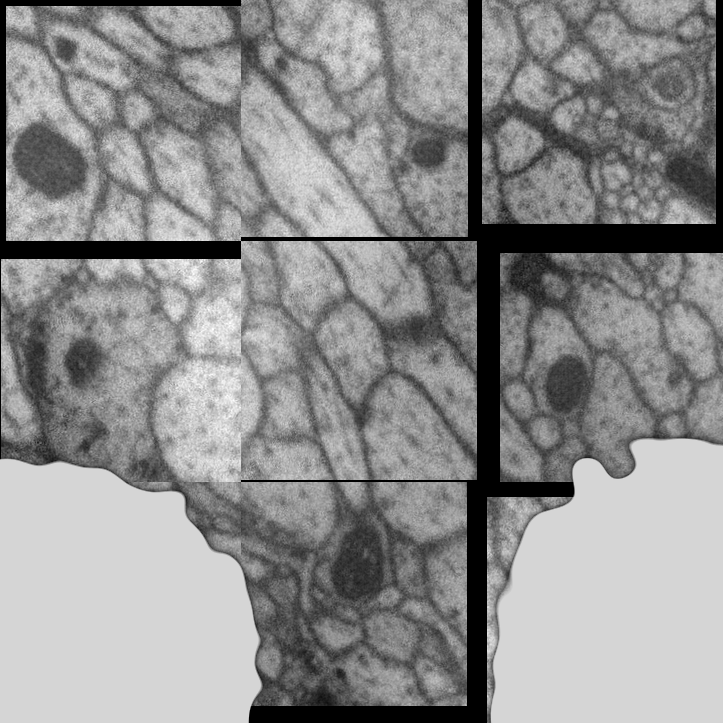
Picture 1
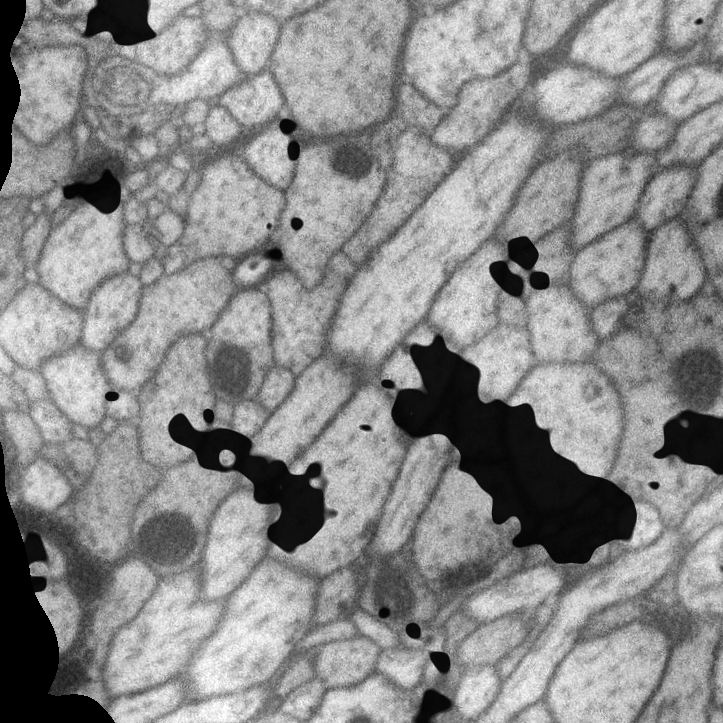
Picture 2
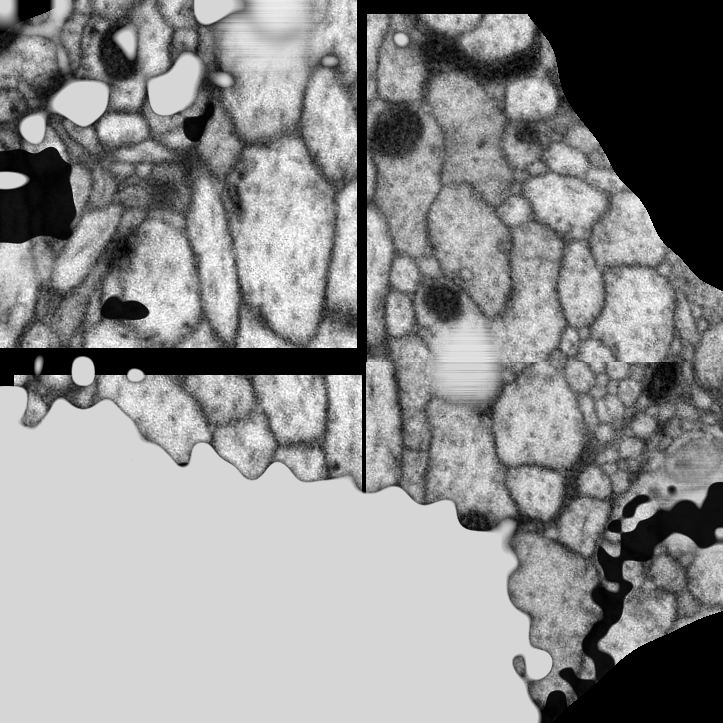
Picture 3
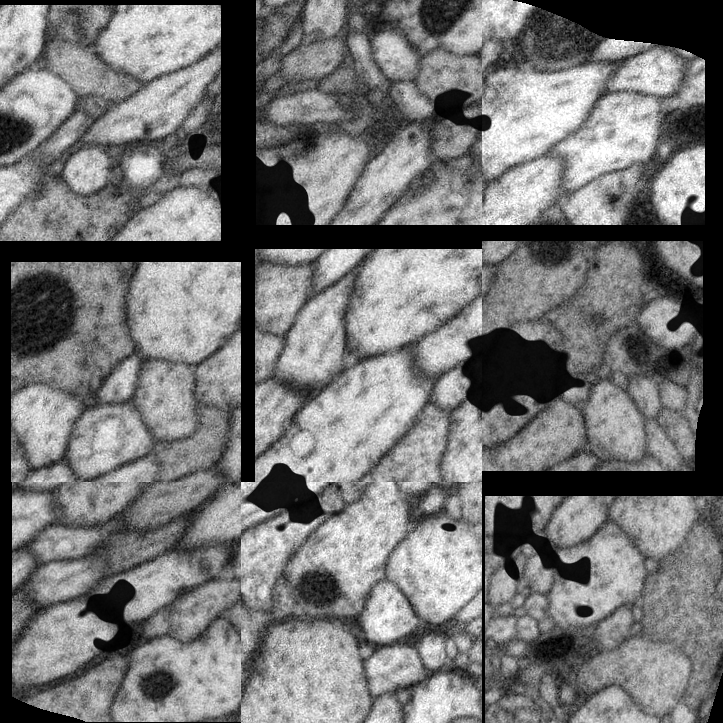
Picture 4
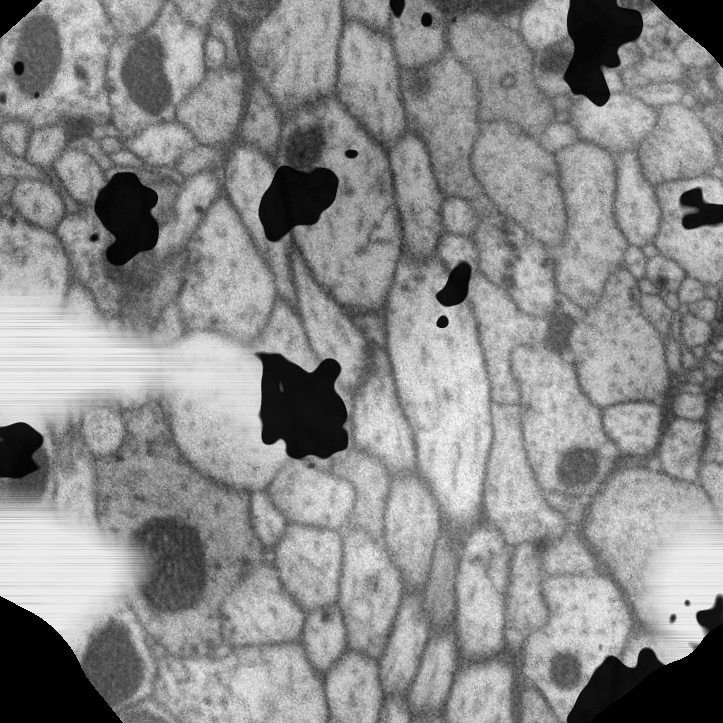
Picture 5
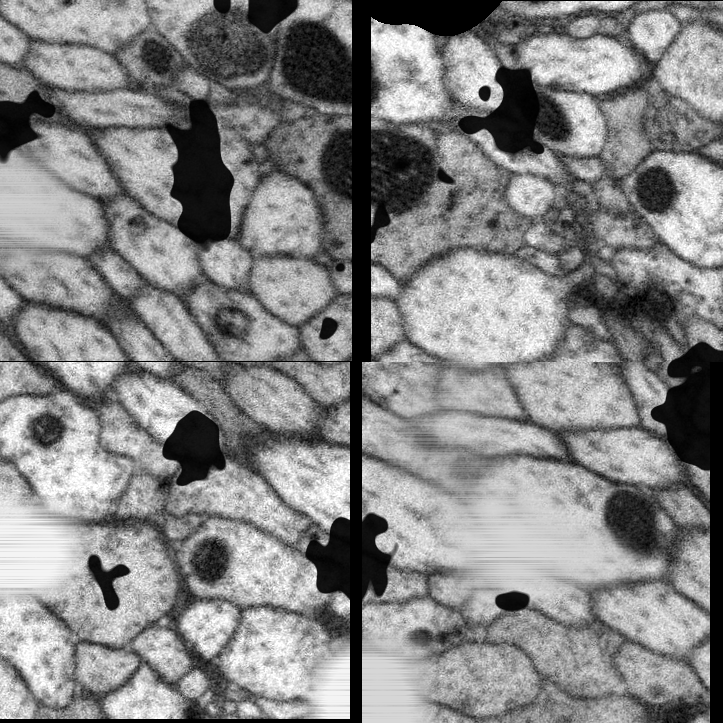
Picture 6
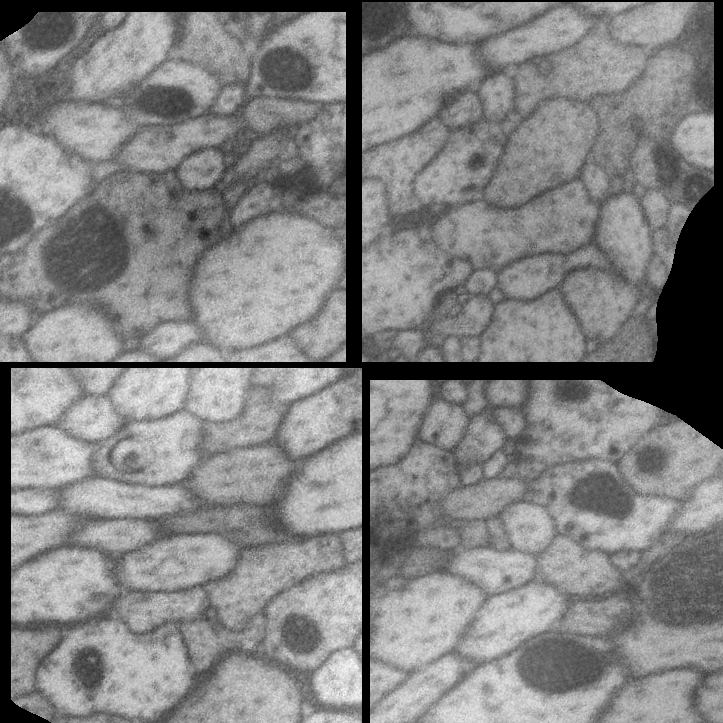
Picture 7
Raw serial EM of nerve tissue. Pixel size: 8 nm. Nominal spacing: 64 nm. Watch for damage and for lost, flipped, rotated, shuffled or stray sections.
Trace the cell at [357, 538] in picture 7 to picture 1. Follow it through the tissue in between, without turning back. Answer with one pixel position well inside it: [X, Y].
[472, 315]

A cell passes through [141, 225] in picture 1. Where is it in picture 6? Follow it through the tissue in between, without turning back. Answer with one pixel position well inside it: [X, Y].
[284, 217]

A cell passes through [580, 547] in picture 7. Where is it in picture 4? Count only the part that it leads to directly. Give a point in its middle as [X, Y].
[450, 81]

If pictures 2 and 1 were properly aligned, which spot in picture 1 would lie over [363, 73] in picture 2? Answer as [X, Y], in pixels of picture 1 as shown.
[428, 66]

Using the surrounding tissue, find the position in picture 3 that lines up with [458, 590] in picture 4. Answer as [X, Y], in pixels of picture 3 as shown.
[570, 422]

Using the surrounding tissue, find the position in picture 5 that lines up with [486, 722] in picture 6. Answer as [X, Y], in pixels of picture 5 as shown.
[554, 143]

